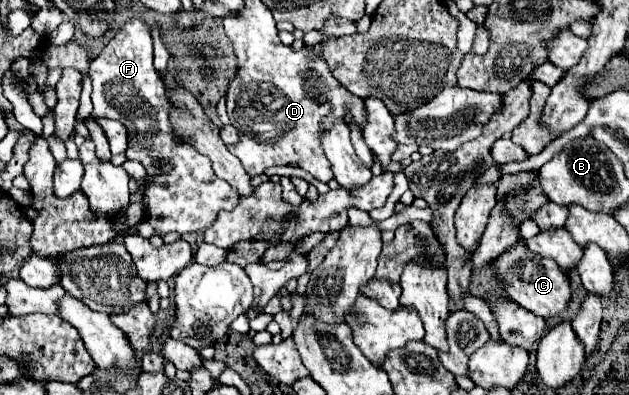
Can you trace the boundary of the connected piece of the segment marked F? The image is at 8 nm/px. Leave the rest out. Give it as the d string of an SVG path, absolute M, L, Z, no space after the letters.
M132 19L128 25L124 25L124 27L116 33L116 37L114 37L114 39L112 39L112 41L110 41L102 51L100 51L100 55L90 63L88 77L92 79L92 87L94 87L94 91L92 91L94 115L96 115L96 117L112 117L112 119L122 121L122 125L126 125L126 131L128 131L128 149L126 149L126 159L134 159L134 161L140 161L140 163L152 163L152 167L154 167L154 161L156 161L156 159L166 161L166 163L162 163L160 167L156 167L156 169L160 171L158 175L146 175L146 185L144 185L144 191L142 191L142 203L144 203L144 209L146 209L146 215L148 215L148 223L154 227L156 235L164 237L164 235L170 233L170 231L178 231L178 233L206 231L206 229L208 229L208 227L218 219L218 213L220 213L220 211L230 211L230 209L234 209L234 205L238 205L240 197L238 197L238 191L236 191L232 185L226 185L226 181L222 181L220 177L216 177L216 173L212 171L212 161L210 161L206 155L198 153L198 151L194 149L194 145L190 145L188 141L182 141L182 139L176 137L176 133L174 133L174 129L172 129L172 125L170 125L170 109L174 109L174 107L170 105L170 99L166 97L164 83L162 83L162 79L158 77L158 73L156 73L156 69L154 69L154 65L152 65L152 59L154 59L154 55L152 55L152 37L150 37L150 29L148 29L148 25L144 25L140 19Z

